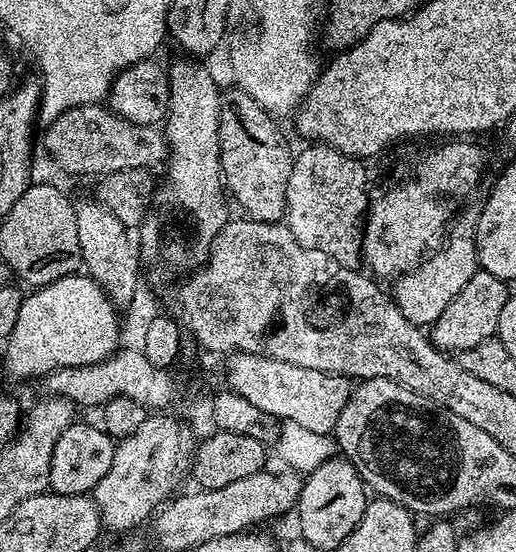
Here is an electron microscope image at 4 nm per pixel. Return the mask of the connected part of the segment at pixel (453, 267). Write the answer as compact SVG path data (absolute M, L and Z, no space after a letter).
M475 194L462 205L454 217L448 235L437 252L430 253L417 268L403 272L393 281L392 299L399 310L408 318L408 322L419 326L433 326L436 318L444 314L448 302L468 286L468 278L480 271L478 263L478 223L482 207L486 204L486 196Z

